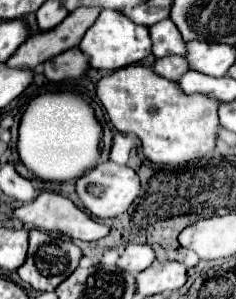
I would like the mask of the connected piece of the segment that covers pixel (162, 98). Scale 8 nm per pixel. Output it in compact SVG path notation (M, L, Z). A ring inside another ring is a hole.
M131 64L111 72L97 82L95 92L105 106L111 124L119 132L139 136L143 154L155 164L183 164L201 158L215 148L219 102L201 94L185 96L175 82L153 74L147 66Z

